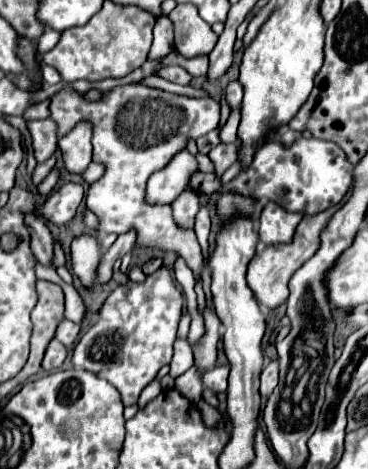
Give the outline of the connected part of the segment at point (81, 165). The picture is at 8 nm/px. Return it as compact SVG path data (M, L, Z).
M79 121L69 133L59 139L59 149L63 153L65 169L71 173L83 173L91 163L91 137L93 125L89 121Z

